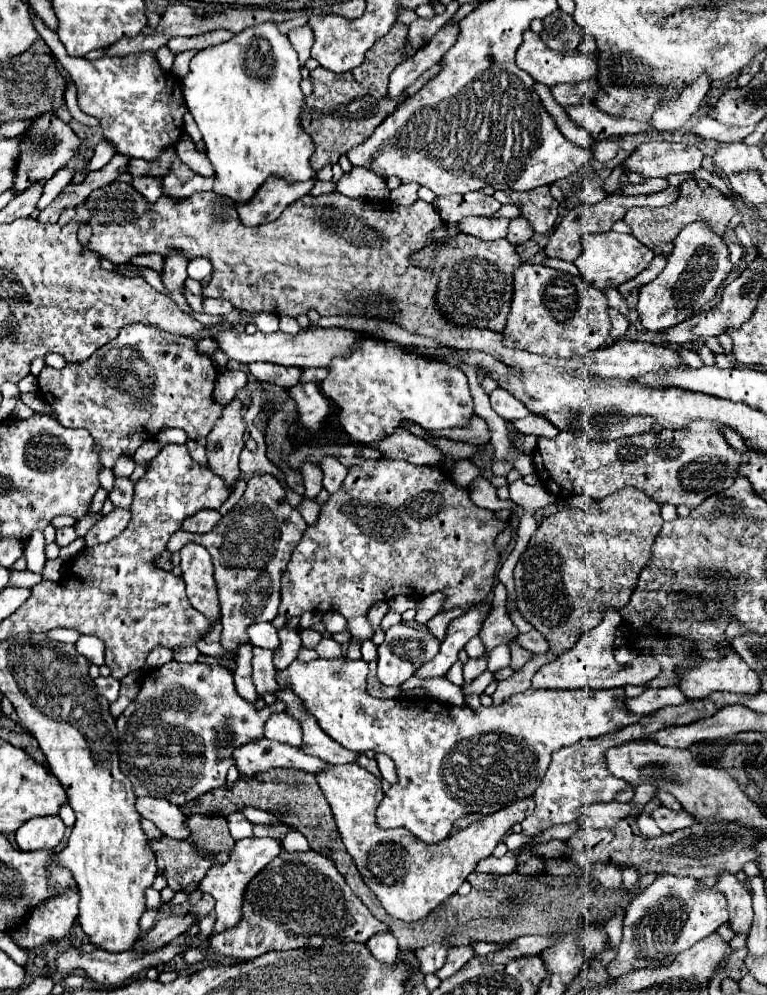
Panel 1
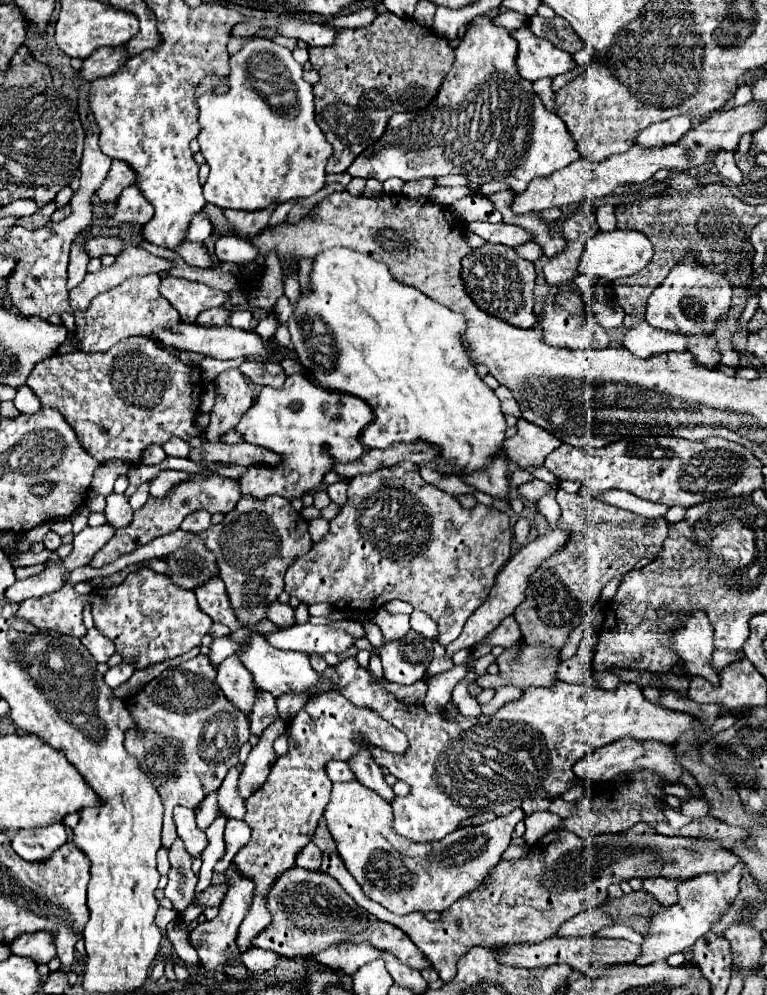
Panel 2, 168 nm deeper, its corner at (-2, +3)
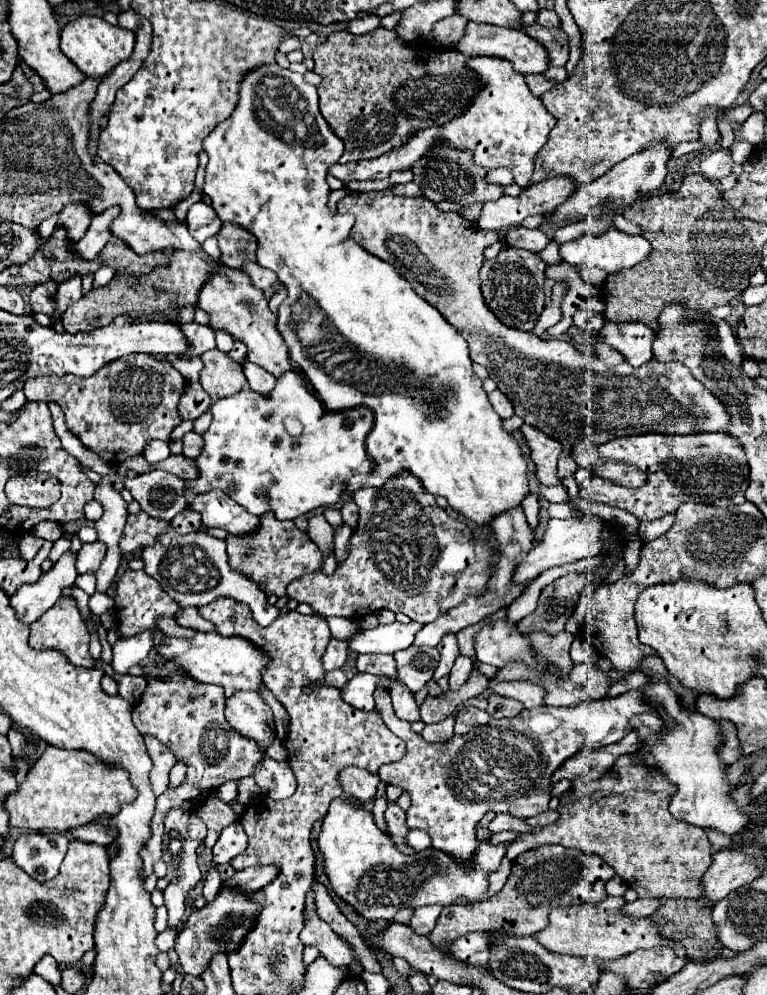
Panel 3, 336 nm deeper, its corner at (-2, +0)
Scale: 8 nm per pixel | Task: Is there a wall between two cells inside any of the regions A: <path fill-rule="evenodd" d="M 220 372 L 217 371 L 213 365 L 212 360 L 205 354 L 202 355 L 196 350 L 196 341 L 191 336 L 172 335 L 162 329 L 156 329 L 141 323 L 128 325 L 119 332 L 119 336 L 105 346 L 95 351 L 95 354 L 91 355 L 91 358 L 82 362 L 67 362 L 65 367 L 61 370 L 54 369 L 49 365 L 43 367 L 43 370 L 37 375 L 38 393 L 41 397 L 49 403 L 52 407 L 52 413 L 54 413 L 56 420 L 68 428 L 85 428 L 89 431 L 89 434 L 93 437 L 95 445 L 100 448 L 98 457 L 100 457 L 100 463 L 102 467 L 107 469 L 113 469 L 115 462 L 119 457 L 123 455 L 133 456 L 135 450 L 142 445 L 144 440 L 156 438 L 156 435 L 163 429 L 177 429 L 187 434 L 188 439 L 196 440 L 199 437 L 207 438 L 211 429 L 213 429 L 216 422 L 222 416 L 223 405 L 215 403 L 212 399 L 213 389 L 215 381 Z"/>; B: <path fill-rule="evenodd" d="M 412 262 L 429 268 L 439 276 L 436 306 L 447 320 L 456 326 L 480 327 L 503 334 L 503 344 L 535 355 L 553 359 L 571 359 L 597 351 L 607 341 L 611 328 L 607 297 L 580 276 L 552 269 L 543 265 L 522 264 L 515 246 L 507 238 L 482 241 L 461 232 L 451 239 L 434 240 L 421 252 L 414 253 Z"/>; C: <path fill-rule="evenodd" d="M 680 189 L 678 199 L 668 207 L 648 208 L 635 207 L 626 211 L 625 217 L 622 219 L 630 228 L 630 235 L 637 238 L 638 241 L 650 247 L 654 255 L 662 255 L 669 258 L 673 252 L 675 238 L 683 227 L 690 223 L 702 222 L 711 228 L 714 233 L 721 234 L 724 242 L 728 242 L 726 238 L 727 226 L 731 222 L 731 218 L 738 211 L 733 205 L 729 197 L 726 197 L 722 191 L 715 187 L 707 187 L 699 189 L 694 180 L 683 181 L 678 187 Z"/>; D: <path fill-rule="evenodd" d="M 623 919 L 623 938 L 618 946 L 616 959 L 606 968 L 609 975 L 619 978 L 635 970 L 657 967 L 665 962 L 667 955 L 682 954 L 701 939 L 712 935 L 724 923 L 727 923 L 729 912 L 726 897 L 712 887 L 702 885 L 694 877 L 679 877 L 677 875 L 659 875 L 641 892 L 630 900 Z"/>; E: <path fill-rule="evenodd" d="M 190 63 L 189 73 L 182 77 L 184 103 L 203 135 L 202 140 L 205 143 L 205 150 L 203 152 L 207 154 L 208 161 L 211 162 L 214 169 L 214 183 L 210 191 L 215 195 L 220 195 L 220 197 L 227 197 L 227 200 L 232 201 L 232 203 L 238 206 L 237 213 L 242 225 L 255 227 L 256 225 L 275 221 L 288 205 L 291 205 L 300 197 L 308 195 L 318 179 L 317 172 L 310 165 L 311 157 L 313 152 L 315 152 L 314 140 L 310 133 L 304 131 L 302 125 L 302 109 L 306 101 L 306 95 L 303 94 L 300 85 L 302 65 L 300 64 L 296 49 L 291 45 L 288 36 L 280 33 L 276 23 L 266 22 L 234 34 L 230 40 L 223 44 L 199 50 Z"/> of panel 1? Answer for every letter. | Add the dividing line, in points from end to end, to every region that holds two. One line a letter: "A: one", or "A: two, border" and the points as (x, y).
A: one
B: two, border (522, 264), (513, 272), (510, 309), (507, 312), (506, 324), (499, 331)
C: one
D: one
E: two, border (315, 180), (289, 182), (279, 176), (271, 175), (246, 202), (238, 206)

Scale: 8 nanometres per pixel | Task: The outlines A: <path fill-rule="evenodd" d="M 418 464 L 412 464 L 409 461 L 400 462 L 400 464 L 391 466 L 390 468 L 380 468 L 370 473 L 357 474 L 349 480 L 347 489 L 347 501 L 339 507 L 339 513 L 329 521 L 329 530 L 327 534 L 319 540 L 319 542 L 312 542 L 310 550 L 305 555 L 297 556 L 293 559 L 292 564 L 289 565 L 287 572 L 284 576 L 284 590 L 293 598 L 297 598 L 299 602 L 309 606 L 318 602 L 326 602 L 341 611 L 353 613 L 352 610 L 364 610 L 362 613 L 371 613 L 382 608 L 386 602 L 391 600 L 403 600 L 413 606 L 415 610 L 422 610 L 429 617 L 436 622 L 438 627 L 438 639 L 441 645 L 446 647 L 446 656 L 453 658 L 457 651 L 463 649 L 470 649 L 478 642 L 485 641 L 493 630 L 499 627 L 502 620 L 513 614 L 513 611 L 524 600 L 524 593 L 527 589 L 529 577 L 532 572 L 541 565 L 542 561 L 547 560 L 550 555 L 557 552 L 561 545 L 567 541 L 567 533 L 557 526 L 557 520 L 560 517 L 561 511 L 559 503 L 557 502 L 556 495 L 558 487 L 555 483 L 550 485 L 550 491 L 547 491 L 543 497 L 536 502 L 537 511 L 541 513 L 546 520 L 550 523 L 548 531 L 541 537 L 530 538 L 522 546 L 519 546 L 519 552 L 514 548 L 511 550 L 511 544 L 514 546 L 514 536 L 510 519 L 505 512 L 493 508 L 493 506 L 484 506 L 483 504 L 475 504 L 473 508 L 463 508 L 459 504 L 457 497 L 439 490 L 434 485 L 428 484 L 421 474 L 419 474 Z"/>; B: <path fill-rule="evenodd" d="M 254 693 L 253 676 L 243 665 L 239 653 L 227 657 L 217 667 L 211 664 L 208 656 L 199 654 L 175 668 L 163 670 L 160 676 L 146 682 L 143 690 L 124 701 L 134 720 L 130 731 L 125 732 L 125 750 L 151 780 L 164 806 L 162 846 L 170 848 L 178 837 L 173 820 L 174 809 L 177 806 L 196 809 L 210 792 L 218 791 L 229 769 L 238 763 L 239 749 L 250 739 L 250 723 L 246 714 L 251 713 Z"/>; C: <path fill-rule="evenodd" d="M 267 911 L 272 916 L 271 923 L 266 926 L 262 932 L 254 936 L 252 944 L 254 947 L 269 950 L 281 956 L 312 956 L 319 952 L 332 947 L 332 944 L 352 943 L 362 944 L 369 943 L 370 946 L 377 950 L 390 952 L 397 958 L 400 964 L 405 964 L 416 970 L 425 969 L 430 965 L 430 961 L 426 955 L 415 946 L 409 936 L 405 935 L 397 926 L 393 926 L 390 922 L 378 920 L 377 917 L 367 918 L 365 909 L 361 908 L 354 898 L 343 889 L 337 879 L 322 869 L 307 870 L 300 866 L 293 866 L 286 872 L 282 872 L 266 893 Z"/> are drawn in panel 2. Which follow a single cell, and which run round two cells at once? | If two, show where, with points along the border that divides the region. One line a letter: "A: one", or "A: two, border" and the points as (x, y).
A: two, border (513, 551), (495, 576), (487, 597), (464, 622), (460, 634), (446, 647)
B: two, border (216, 667), (215, 683), (224, 695), (245, 714)
C: one

